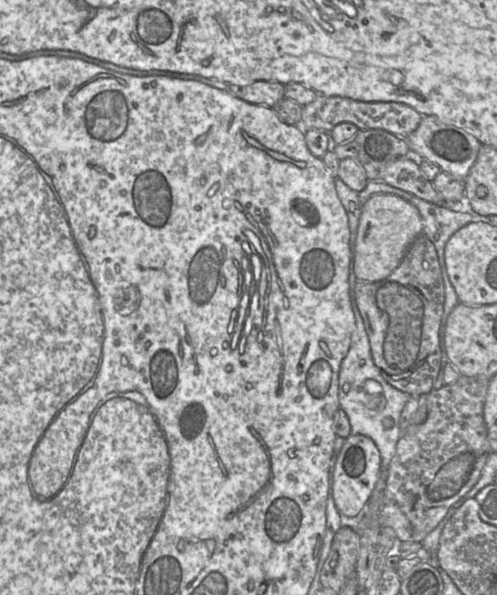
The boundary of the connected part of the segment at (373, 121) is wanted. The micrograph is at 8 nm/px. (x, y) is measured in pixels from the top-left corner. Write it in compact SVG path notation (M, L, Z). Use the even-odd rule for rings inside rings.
M318 95L311 103L302 107L299 126L305 131L318 130L330 133L339 123L353 123L360 130L382 129L392 134L407 138L419 126L423 115L415 109L398 102L364 102L340 96Z

